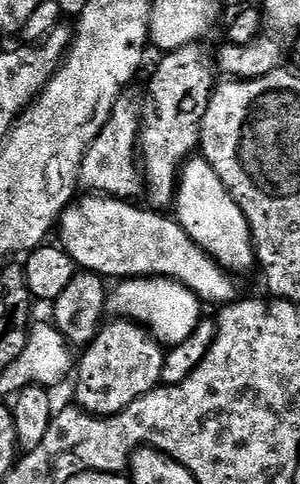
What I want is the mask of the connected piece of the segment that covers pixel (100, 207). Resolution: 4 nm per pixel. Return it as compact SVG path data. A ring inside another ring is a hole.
M86 195L86 198L75 200L65 211L62 212L60 218L60 233L62 229L62 241L60 240L61 248L65 249L66 253L75 263L75 266L79 270L89 271L91 273L97 273L99 277L103 279L129 279L131 277L167 277L172 281L178 281L179 284L193 291L197 297L199 297L204 303L210 301L215 307L221 307L229 305L231 301L235 300L239 296L238 289L234 286L235 278L231 274L227 273L225 269L222 269L211 257L208 256L202 248L200 248L189 235L184 231L184 227L178 225L177 220L173 216L167 215L162 211L155 211L149 207L143 207L143 209L137 209L134 203L131 203L126 199L119 199L116 197L108 197L105 195Z

